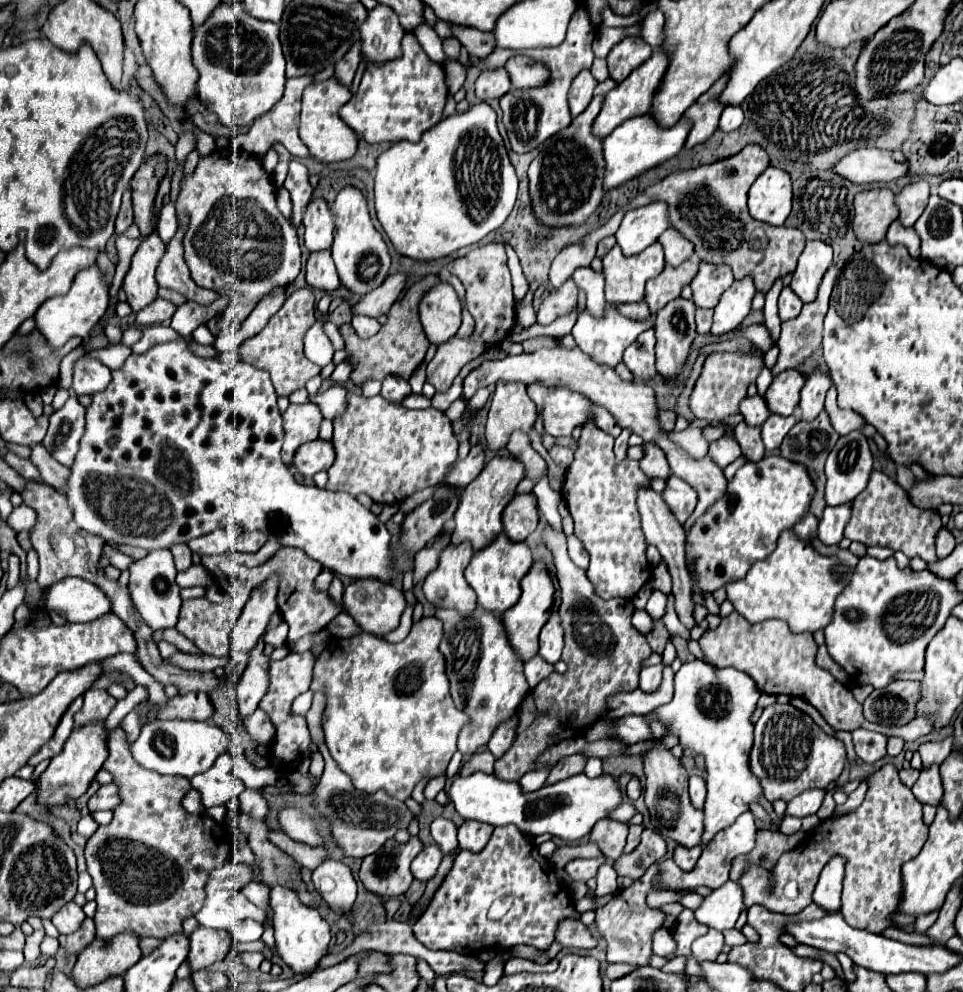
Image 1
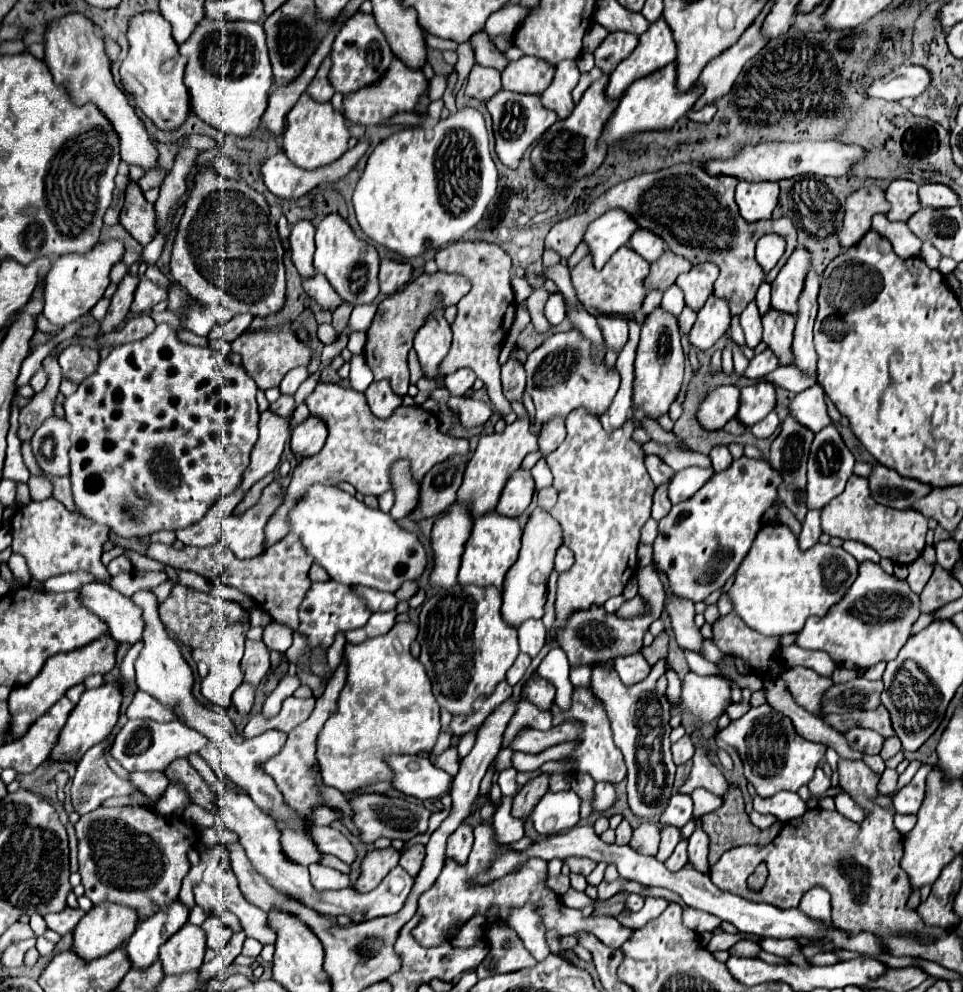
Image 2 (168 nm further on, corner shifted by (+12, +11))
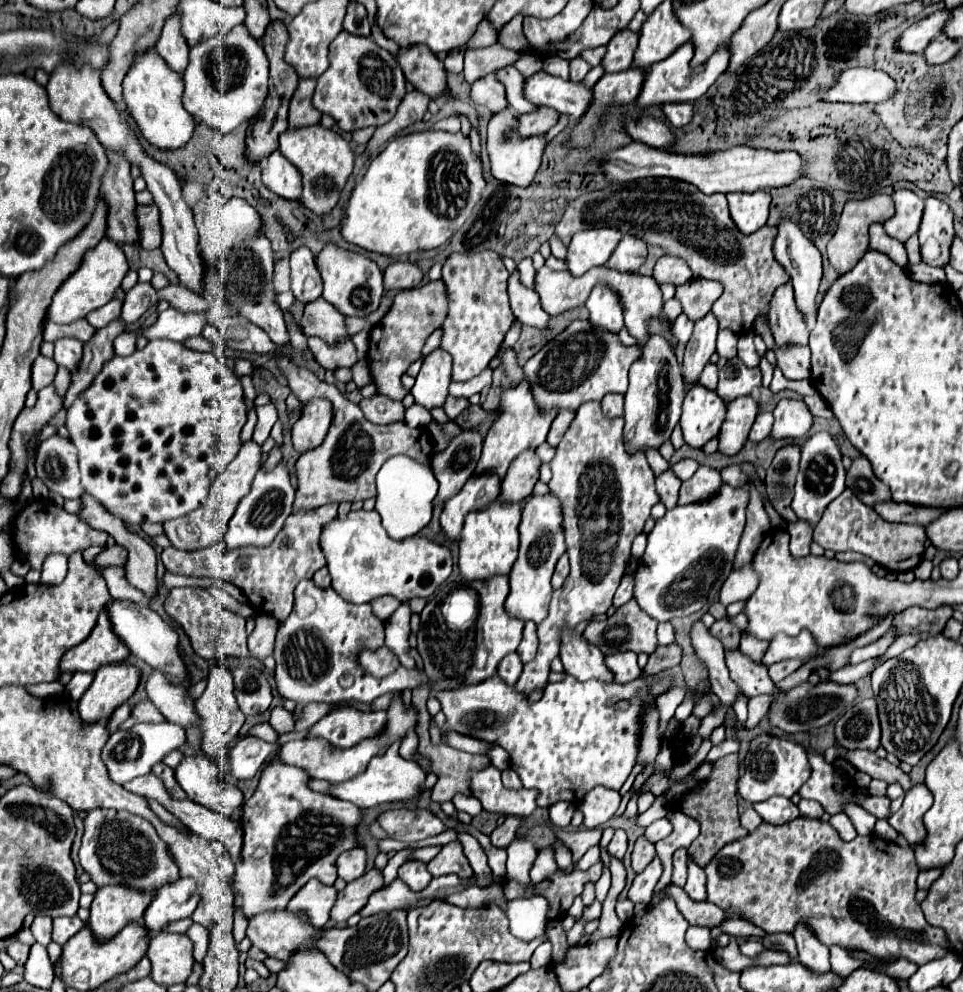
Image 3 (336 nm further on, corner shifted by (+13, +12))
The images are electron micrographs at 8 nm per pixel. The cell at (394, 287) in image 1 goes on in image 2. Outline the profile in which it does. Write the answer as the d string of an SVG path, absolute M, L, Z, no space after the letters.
M382 260L380 264L380 294L390 296L398 292L402 286L406 286L412 278L414 268L406 262L396 262L396 260Z

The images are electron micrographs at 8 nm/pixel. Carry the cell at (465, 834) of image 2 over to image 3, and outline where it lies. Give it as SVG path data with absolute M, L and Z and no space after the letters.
M459 841L447 843L439 851L439 855L429 861L429 871L431 871L433 877L447 875L447 873L457 873L461 879L467 879L473 873L471 865L469 865L469 861L463 853L463 845Z

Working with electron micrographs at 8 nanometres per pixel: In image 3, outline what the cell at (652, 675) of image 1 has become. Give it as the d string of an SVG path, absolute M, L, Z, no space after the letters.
M615 653L605 657L607 667L615 673L615 681L619 683L631 683L641 675L641 667L637 665L635 653Z

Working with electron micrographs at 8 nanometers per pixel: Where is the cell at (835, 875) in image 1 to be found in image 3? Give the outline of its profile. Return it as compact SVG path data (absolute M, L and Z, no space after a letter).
M799 923L793 933L797 941L797 951L799 951L799 961L813 969L815 973L825 973L829 971L829 947L823 945L811 929L807 929L807 923Z

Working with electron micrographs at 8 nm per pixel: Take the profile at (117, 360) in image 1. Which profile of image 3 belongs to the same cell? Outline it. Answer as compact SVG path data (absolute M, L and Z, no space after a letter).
M139 329L137 331L125 331L125 333L121 333L114 340L114 352L117 355L129 355L129 353L133 353L135 351L135 343L137 343L139 337L141 337L141 331Z

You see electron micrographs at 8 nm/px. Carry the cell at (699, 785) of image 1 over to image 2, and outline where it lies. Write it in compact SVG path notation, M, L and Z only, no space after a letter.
M674 794L658 822L662 828L666 828L666 826L682 828L690 818L692 818L692 800L684 794Z

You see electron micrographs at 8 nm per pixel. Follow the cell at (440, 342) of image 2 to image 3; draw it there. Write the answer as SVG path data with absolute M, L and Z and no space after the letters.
M437 347L423 359L423 367L411 389L415 403L427 409L443 405L449 383L451 383L451 355Z

